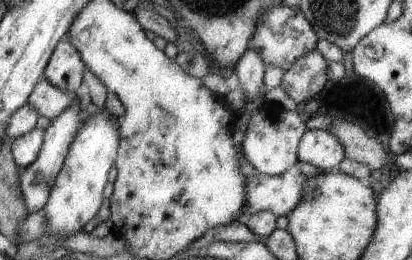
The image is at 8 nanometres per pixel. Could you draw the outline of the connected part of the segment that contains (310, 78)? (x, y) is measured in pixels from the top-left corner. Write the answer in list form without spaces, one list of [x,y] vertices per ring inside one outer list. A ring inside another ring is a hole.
[[[318,50],[311,51],[285,71],[280,87],[301,108],[308,100],[317,98],[323,90],[328,80],[327,65],[328,61]]]

